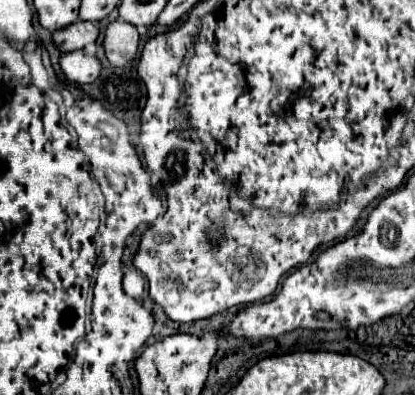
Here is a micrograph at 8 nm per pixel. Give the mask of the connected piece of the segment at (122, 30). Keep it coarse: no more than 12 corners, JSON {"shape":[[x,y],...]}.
{"shape":[[115,20],[105,32],[113,66],[131,62],[139,48],[133,24]]}

